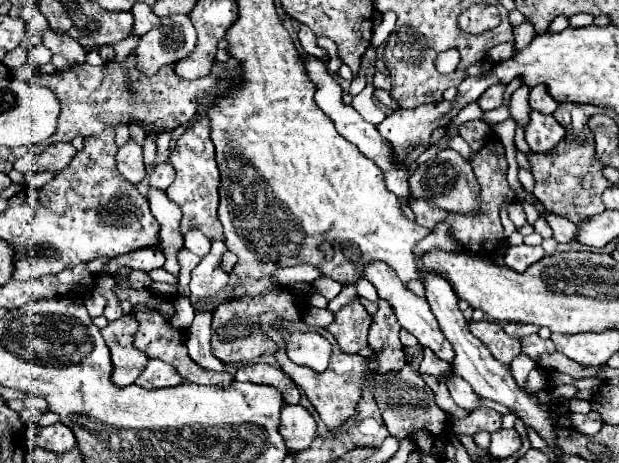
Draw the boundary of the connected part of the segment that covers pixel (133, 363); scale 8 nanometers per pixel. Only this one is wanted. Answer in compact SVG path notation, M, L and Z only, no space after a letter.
M133 314L129 316L121 316L115 322L109 322L103 330L101 336L105 340L105 344L111 350L111 362L113 362L113 372L111 372L111 380L123 388L135 382L135 378L141 374L143 366L147 364L147 356L143 352L139 352L133 346L133 338L137 332L137 320Z

